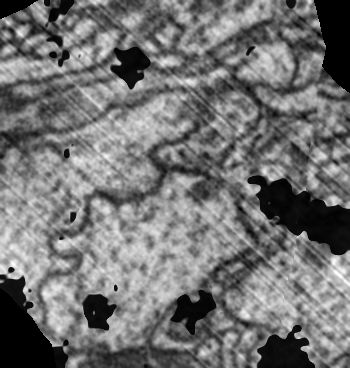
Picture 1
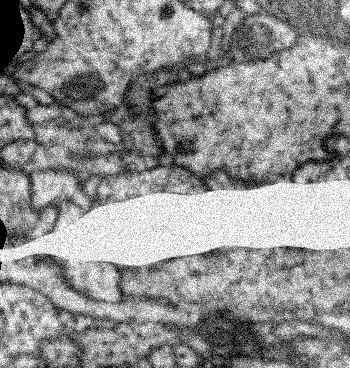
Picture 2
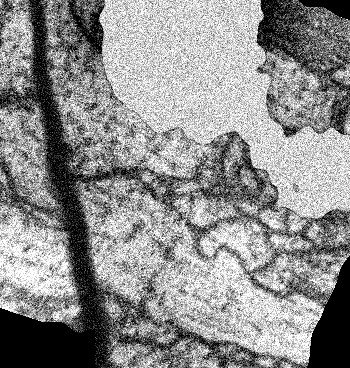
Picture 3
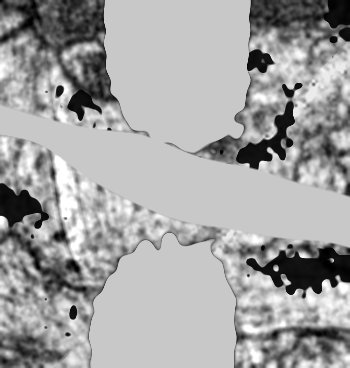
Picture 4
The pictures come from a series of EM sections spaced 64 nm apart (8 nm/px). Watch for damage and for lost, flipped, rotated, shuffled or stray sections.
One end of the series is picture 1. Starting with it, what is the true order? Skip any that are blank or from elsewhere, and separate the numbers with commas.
1, 2, 4, 3

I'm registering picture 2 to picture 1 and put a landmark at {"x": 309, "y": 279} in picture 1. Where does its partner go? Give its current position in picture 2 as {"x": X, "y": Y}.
{"x": 103, "y": 68}

